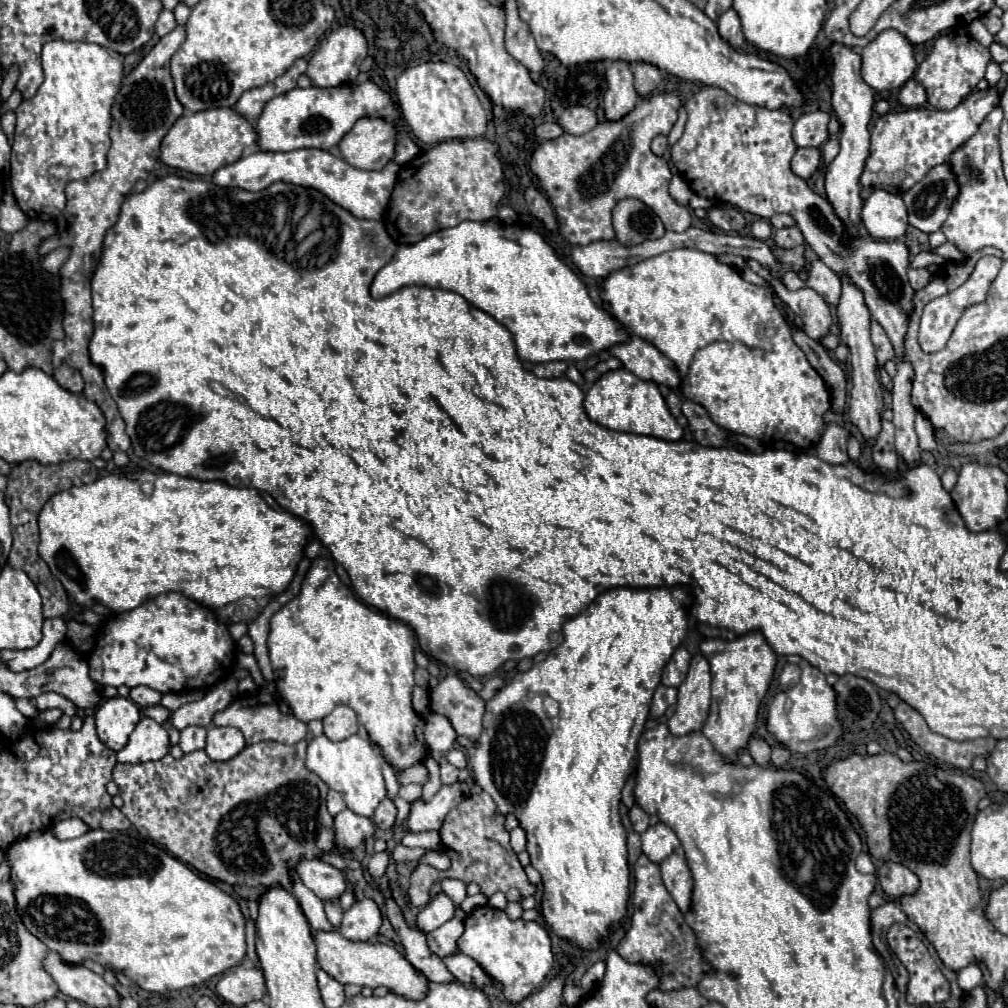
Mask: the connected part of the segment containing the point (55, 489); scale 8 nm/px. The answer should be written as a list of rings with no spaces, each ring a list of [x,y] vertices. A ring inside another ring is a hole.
[[[23,461],[15,465],[9,473],[9,485],[5,489],[5,503],[11,509],[11,529],[13,529],[13,549],[9,553],[9,565],[15,569],[21,569],[29,575],[29,579],[35,583],[37,591],[43,597],[43,615],[49,617],[63,617],[69,609],[67,593],[59,579],[51,579],[51,571],[47,563],[39,557],[37,545],[39,545],[39,529],[37,529],[37,517],[43,509],[43,505],[61,491],[71,489],[73,485],[87,485],[97,479],[97,469],[89,461],[65,461],[65,463],[53,463],[53,465],[41,465],[39,461]]]

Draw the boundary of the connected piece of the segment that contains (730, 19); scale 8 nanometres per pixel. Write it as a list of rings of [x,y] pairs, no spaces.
[[[735,9],[725,11],[725,13],[717,19],[717,27],[719,27],[721,37],[723,37],[729,45],[733,45],[733,47],[743,47],[745,37],[743,37],[741,21],[739,21],[739,15],[737,15]]]

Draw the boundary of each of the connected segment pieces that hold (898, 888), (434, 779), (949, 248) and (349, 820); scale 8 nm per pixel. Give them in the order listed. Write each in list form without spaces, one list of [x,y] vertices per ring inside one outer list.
[[[893,861],[883,863],[877,871],[877,877],[879,877],[883,891],[895,899],[899,899],[903,895],[913,895],[919,887],[917,875],[911,869],[907,869],[905,865],[893,863]]]
[[[427,757],[423,763],[429,769],[429,781],[423,785],[423,801],[429,801],[439,789],[441,789],[441,781],[439,781],[439,763],[433,757]]]
[[[943,243],[943,245],[939,245],[939,247],[935,247],[935,249],[931,249],[931,253],[937,253],[937,255],[941,255],[941,257],[945,257],[945,259],[953,259],[953,261],[957,261],[957,259],[965,259],[965,253],[961,253],[957,247],[953,247],[951,243]]]
[[[345,809],[339,815],[335,815],[335,855],[349,855],[353,849],[357,849],[365,837],[373,837],[375,825],[367,817],[359,817],[353,811]]]

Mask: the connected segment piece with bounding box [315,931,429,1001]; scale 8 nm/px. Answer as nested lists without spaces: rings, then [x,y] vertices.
[[[339,931],[317,933],[317,961],[325,973],[329,973],[339,983],[351,983],[359,987],[387,987],[391,993],[419,1001],[429,993],[429,979],[419,973],[397,947],[385,943],[371,943],[371,941],[351,941],[345,939]]]

